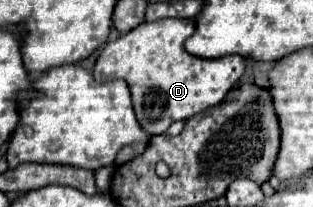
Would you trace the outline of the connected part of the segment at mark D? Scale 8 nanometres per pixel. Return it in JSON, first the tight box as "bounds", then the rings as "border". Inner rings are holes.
{"bounds":[93,19,245,135],"border":[[[161,19],[141,23],[137,29],[121,35],[105,45],[93,67],[97,83],[113,79],[127,81],[133,95],[133,109],[141,129],[147,135],[161,135],[173,121],[189,119],[213,105],[217,105],[245,71],[245,59],[221,57],[201,59],[183,49],[187,37],[193,35],[195,23],[191,19]]]}

